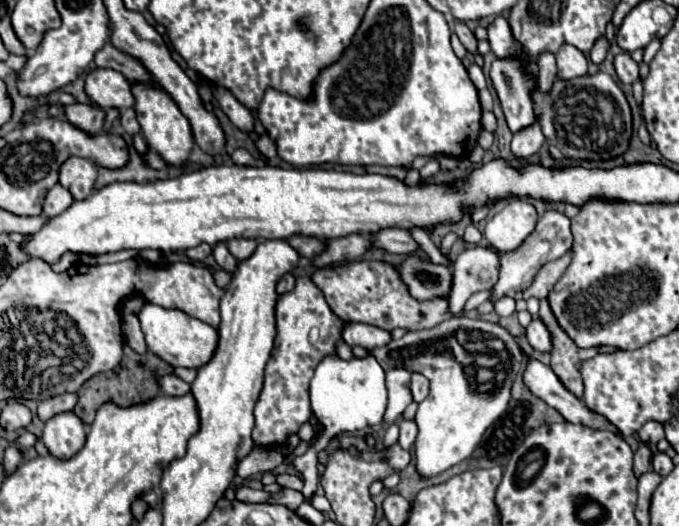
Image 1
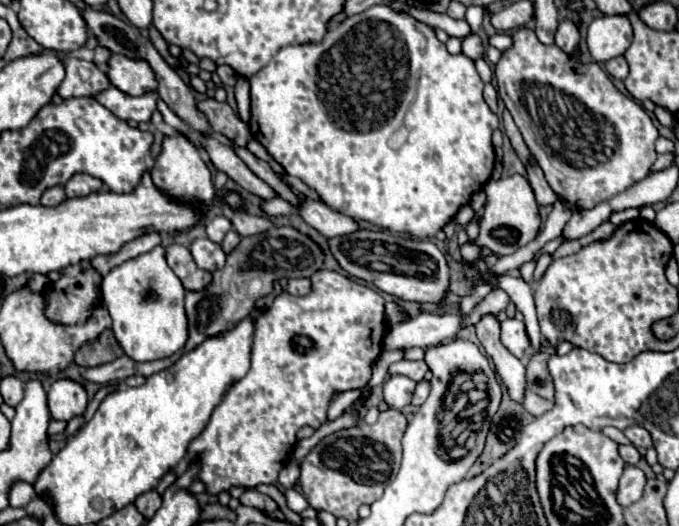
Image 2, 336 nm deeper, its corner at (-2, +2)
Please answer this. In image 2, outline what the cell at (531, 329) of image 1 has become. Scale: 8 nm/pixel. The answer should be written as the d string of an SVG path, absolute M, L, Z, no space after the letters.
M504 320L500 324L500 342L516 356L516 358L522 358L524 352L528 350L530 346L530 340L528 340L528 334L524 330L524 322L522 320Z

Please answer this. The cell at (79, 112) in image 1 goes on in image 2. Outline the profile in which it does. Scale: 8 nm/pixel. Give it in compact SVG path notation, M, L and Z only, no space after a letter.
M62 56L62 64L66 76L58 86L58 94L62 98L74 96L94 96L106 88L110 88L108 76L96 68L94 62L86 62L74 56Z

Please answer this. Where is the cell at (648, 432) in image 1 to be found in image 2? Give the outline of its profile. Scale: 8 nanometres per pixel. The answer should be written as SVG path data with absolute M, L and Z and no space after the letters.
M628 426L628 428L624 430L624 434L626 434L626 438L628 438L638 450L646 450L646 448L652 446L650 434L648 434L642 426Z

